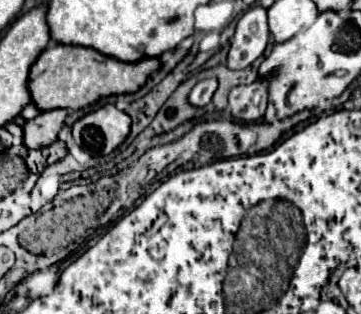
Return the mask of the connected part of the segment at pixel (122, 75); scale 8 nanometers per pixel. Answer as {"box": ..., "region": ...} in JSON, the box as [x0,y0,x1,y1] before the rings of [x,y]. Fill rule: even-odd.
{"box":[29,45,159,111],"region":[[[49,45],[33,63],[29,73],[29,93],[33,103],[41,111],[53,109],[83,109],[99,97],[115,93],[137,91],[151,71],[159,67],[157,59],[145,59],[145,63],[117,63],[99,51],[73,45]]]}

